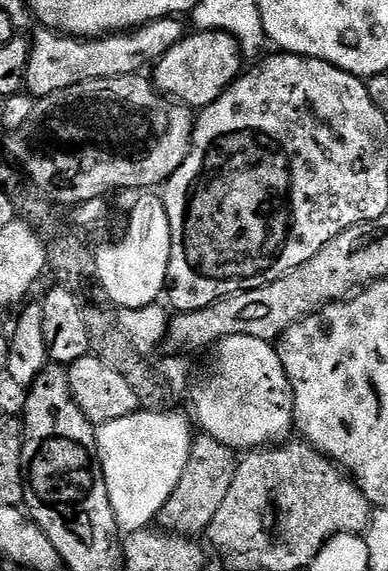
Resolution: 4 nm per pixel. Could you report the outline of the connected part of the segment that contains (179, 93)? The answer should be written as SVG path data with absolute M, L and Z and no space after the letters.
M196 31L183 36L155 64L152 81L162 94L185 103L192 109L207 107L216 101L241 74L244 62L237 41L223 31Z

